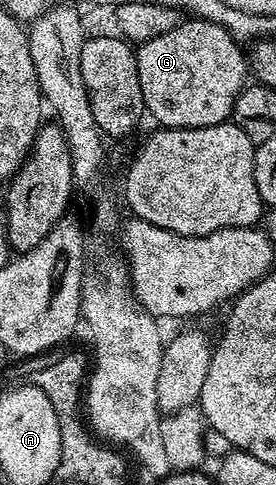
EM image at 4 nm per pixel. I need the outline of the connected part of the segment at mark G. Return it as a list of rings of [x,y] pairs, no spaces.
[[[188,19],[170,31],[143,42],[135,50],[138,79],[142,87],[145,110],[161,126],[169,129],[197,129],[207,125],[223,125],[233,116],[233,109],[246,86],[246,53],[239,49],[237,38],[215,21]]]

